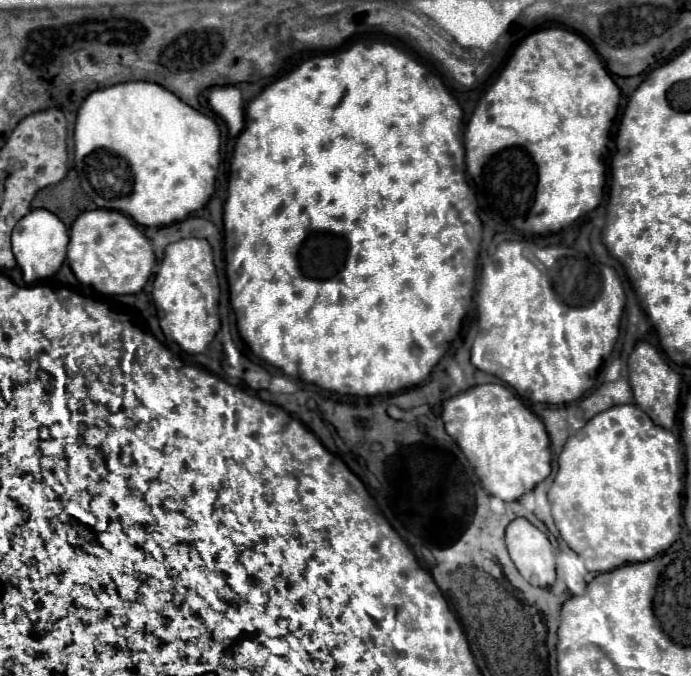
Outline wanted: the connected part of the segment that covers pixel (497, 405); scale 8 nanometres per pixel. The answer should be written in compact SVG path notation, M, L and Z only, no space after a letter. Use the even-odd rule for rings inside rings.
M482 384L444 402L446 432L472 462L484 490L500 500L518 500L552 472L550 438L542 420L526 408L506 386Z

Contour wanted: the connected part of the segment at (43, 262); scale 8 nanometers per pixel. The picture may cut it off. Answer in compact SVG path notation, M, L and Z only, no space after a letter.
M42 208L26 214L12 232L12 252L28 284L54 276L60 270L62 262L66 260L66 246L68 246L68 228L52 212Z

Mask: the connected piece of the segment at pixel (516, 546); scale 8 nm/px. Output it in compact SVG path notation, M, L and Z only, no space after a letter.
M516 518L506 528L506 546L518 572L532 586L552 586L556 580L556 550L548 536L526 518Z

